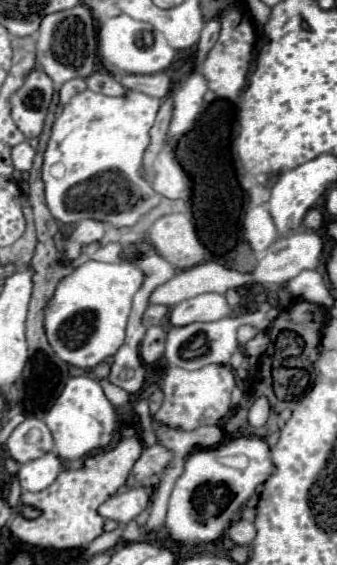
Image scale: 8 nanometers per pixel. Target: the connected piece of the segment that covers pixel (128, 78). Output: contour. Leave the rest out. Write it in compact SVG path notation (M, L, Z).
M166 73L124 75L120 81L126 89L136 89L136 91L142 91L142 93L146 93L150 97L158 97L158 99L170 97L170 91L172 91L172 81Z

